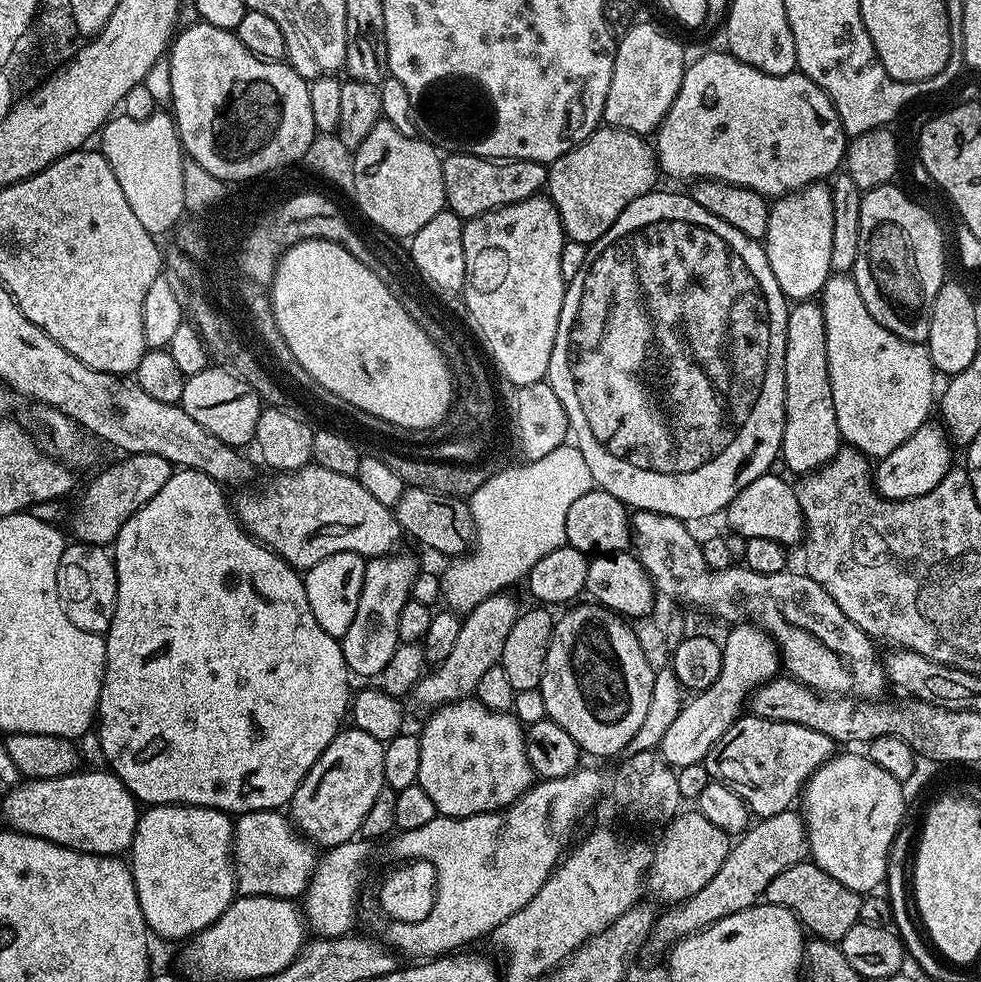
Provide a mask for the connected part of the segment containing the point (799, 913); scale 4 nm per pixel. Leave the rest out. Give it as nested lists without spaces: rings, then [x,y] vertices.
[[[811,862],[795,864],[782,870],[782,874],[778,874],[778,878],[774,878],[770,886],[766,886],[763,899],[767,903],[782,906],[793,912],[800,919],[801,925],[817,940],[839,942],[846,938],[852,927],[861,923],[861,893],[842,886],[838,878],[830,878],[826,870]]]

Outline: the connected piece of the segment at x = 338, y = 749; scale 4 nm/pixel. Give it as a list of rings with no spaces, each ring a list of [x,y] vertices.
[[[341,727],[340,732],[322,750],[318,762],[310,766],[310,774],[302,778],[290,801],[290,820],[312,844],[327,850],[347,840],[357,839],[362,821],[384,787],[385,741],[358,730]]]

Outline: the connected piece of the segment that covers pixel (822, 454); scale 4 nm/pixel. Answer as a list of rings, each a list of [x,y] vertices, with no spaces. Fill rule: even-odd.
[[[815,299],[802,300],[791,305],[786,326],[784,433],[780,443],[782,464],[784,460],[785,466],[795,474],[814,472],[830,463],[841,447],[826,362],[826,322]]]

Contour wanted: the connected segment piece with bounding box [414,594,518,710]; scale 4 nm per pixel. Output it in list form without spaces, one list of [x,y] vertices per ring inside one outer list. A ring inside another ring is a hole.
[[[508,594],[491,596],[472,612],[461,619],[458,638],[450,654],[441,664],[435,665],[431,670],[425,671],[414,689],[414,697],[420,704],[425,704],[428,710],[435,710],[441,704],[453,704],[459,700],[469,699],[475,693],[478,682],[486,675],[486,670],[497,667],[502,654],[502,646],[506,646],[506,637],[514,626],[518,615],[518,607]]]

